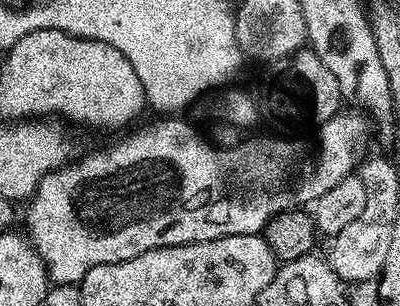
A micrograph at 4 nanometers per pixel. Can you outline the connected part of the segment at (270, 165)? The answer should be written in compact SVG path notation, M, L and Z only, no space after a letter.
M336 114L332 120L327 120L321 127L314 129L313 135L310 137L312 140L308 144L303 141L306 140L303 138L275 138L279 140L251 140L248 144L240 142L233 148L216 147L214 143L208 142L206 139L203 141L185 121L179 120L183 118L159 118L156 124L147 124L144 128L137 129L132 136L117 141L112 148L103 148L100 152L85 157L84 160L76 159L41 178L34 195L31 196L26 205L28 207L26 235L30 239L31 247L37 250L37 254L47 267L47 275L52 285L78 285L79 281L85 278L85 274L89 274L89 270L93 270L93 266L125 262L129 258L137 258L137 254L145 254L149 250L157 250L165 246L181 246L193 242L209 242L213 238L225 238L237 234L262 233L277 213L289 212L300 206L310 205L317 198L321 198L321 194L325 194L325 190L333 190L333 186L337 186L337 182L341 182L346 176L352 175L356 171L357 159L355 160L355 155L359 152L359 143L367 136L368 117L363 114L355 114L359 116L343 115Z

